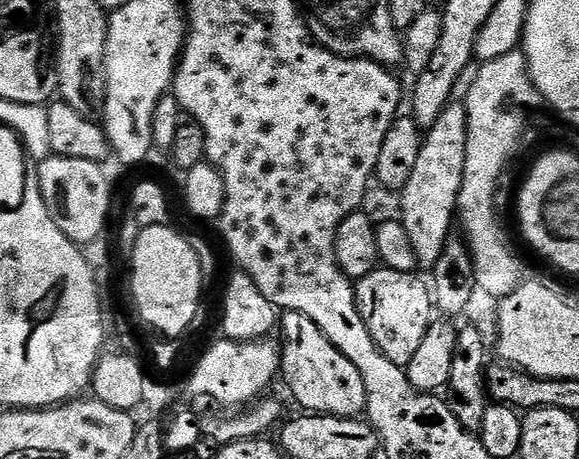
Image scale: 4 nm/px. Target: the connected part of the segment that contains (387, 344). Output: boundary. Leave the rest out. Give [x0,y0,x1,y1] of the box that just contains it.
[354,267,433,366]

